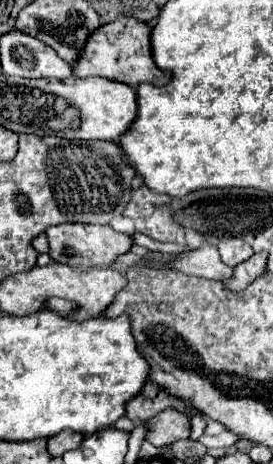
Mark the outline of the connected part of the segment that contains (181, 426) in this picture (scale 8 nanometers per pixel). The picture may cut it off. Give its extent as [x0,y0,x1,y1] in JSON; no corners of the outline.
[147,411,189,447]

